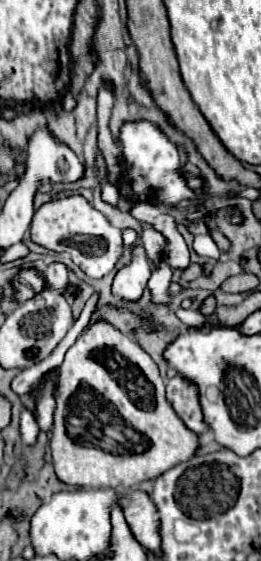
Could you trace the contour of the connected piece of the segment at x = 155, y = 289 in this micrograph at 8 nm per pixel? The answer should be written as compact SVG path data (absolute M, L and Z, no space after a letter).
M161 263L151 279L149 279L149 291L153 295L153 301L155 303L169 303L169 283L171 283L171 275L173 275L173 269L167 265L167 263Z

